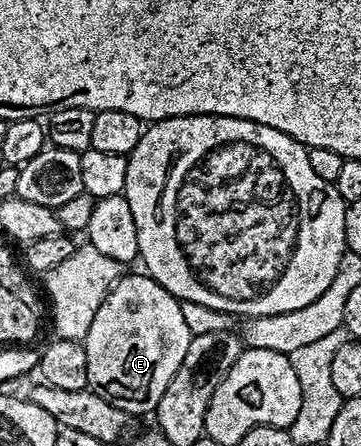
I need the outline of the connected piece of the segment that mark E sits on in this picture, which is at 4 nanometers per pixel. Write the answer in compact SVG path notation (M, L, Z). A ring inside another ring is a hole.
M121 274L98 305L82 342L86 349L88 387L129 417L155 412L166 385L178 373L193 333L186 325L181 300L151 275Z

